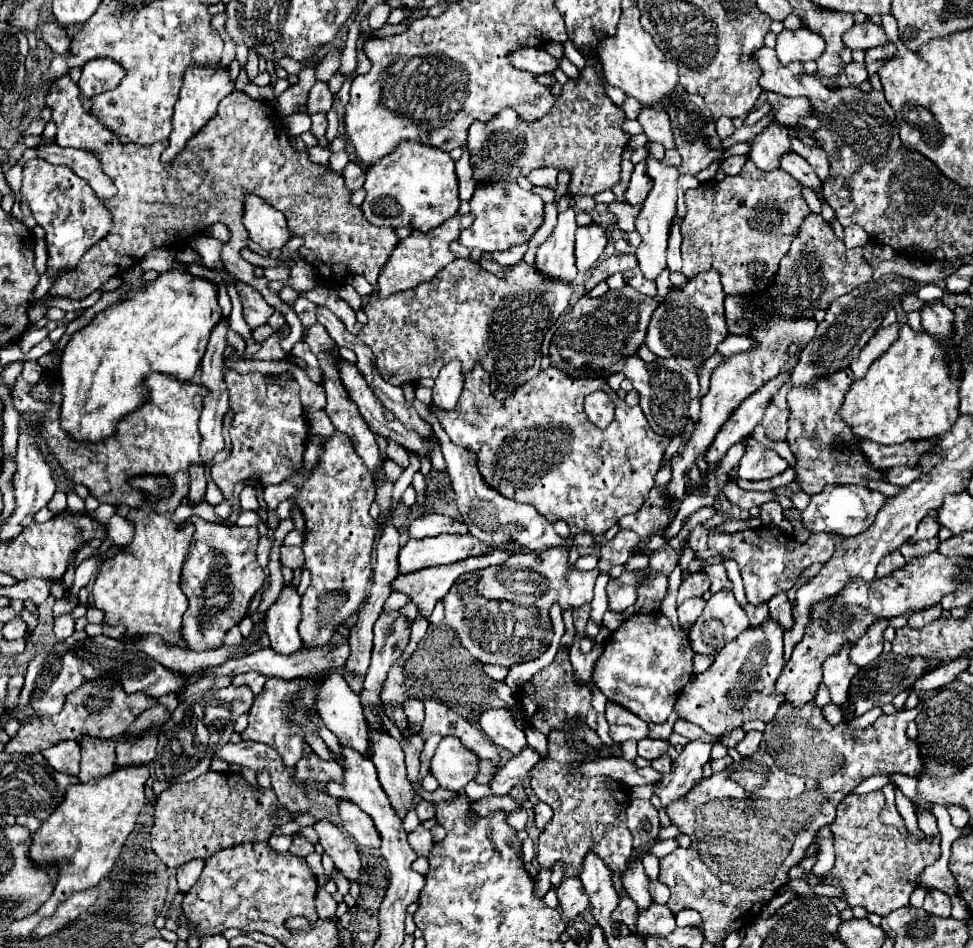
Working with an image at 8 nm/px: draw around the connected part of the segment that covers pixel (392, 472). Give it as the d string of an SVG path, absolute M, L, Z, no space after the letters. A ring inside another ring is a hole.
M388 458L386 459L384 464L384 470L388 481L390 481L391 483L395 483L402 474L402 467Z

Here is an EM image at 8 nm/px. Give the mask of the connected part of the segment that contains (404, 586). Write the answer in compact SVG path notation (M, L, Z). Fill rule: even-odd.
M492 549L492 553L486 553L484 557L468 557L452 565L438 565L438 567L420 569L416 573L398 575L392 587L396 591L410 595L412 601L418 605L418 611L428 617L436 601L440 601L440 597L444 597L450 591L450 587L462 573L484 569L490 565L502 565L512 555L514 553L504 553L502 549Z

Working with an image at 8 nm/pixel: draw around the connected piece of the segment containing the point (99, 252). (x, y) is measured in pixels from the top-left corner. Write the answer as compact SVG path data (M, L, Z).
M70 73L58 77L48 87L44 105L52 111L52 119L58 127L56 145L82 149L96 155L104 167L104 173L112 177L118 193L116 197L112 197L112 201L104 201L106 209L112 213L112 223L114 223L112 233L108 233L108 237L102 237L96 245L92 245L92 249L88 249L88 253L84 253L84 257L80 259L80 265L74 267L70 273L66 273L66 277L72 281L72 291L68 293L70 299L78 301L86 299L92 291L102 287L114 273L122 273L120 263L126 263L128 269L130 265L138 263L140 257L144 257L148 251L156 247L186 245L192 235L204 231L208 225L216 221L222 221L230 229L232 249L240 251L248 243L248 231L242 225L242 213L244 213L242 199L246 191L254 191L258 197L262 197L264 201L268 201L286 215L290 233L294 237L304 239L303 246L298 250L300 255L318 269L324 281L330 283L346 273L362 273L372 285L376 285L376 277L382 271L392 249L396 247L398 237L390 227L374 227L364 219L362 209L350 203L350 191L344 187L342 175L332 173L328 165L316 165L310 159L306 161L306 151L298 151L290 145L286 127L272 105L254 101L244 91L230 93L220 103L218 115L196 137L192 137L192 141L188 141L186 149L180 153L180 157L176 157L174 167L166 171L160 163L160 155L168 147L168 141L158 141L152 145L122 143L112 131L102 127L96 121L96 117L84 111L78 97L80 91L78 85L72 81Z

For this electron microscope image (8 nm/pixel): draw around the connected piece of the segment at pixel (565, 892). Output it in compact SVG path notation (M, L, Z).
M564 877L560 887L556 889L556 893L560 899L560 909L562 909L564 917L568 917L568 919L578 917L590 905L588 895L584 893L582 881L578 877Z

